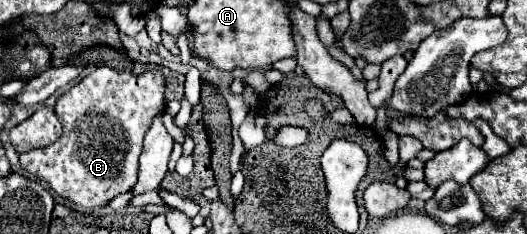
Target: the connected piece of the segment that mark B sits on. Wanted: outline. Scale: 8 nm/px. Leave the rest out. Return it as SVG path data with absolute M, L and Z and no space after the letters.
M97 66L57 98L55 112L63 124L61 138L45 148L19 154L19 162L29 174L47 182L61 198L83 208L103 208L117 194L129 192L135 186L143 136L153 118L167 108L163 94L165 76L157 68L133 74Z

